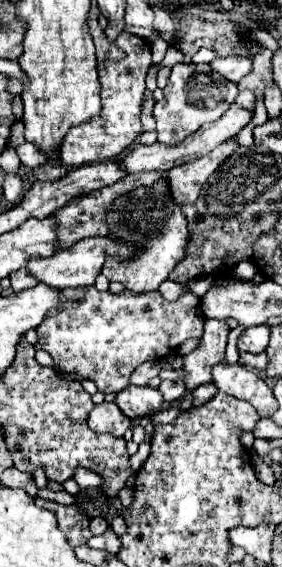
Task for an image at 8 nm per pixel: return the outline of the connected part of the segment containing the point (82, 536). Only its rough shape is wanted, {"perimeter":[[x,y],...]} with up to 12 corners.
{"perimeter":[[39,496],[41,508],[55,512],[73,548],[87,544],[91,530],[85,512]]}

